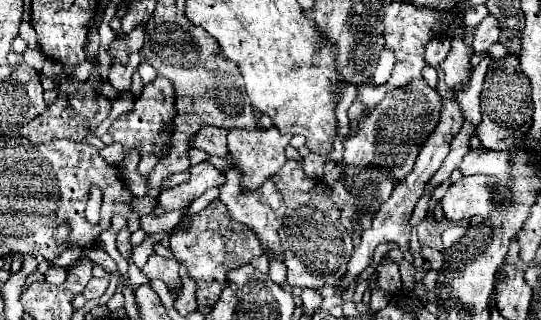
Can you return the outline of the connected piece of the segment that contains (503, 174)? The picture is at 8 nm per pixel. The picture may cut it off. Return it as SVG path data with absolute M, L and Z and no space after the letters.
M484 150L482 154L468 152L458 166L458 170L464 176L470 174L486 174L486 176L496 176L498 182L498 196L496 204L502 204L510 196L510 166L508 166L510 152L490 152Z

